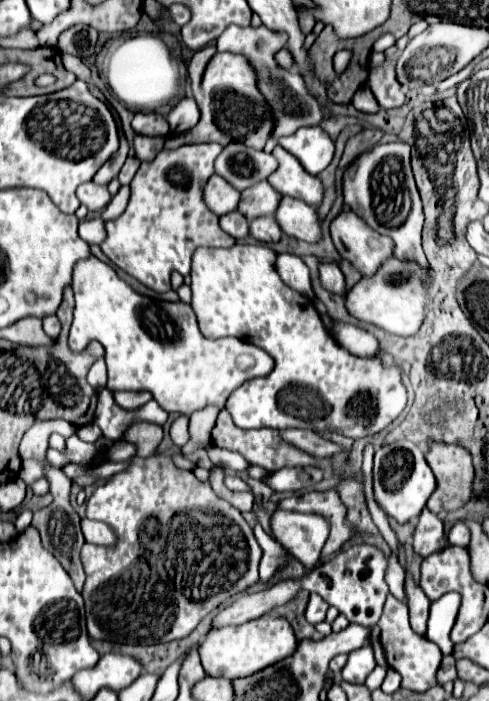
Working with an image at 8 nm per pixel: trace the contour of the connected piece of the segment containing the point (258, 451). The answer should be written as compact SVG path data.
M222 410L218 416L218 422L212 430L212 444L230 452L238 452L242 454L248 462L266 468L268 472L276 472L280 468L288 468L288 466L296 466L296 468L304 468L304 466L318 466L318 460L314 456L310 456L308 452L292 446L290 442L282 440L280 430L272 430L272 428L260 428L260 430L242 430L232 422L232 416Z

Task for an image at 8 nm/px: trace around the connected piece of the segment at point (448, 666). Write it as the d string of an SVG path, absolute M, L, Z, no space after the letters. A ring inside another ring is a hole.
M444 656L440 670L438 670L438 684L446 684L446 682L454 682L458 678L458 670L456 670L456 658L454 656Z

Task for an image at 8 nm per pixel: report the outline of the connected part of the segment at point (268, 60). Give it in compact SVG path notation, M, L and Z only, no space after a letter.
M232 26L226 32L222 32L222 36L218 38L218 52L244 54L244 56L248 56L248 60L256 68L256 72L260 76L260 90L266 92L268 100L272 100L272 108L276 108L276 112L274 112L276 114L276 132L272 134L272 138L294 134L300 126L316 126L324 118L320 104L312 98L304 80L298 74L282 70L276 64L274 54L280 48L284 48L284 36L276 36L276 32L268 32L264 26L260 26L260 28L236 28L236 26Z

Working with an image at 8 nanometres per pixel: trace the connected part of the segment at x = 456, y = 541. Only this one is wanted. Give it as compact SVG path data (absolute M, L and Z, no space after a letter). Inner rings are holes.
M464 522L454 524L454 528L452 528L450 534L448 534L448 542L450 542L452 546L468 548L468 544L470 544L470 528L468 528Z

